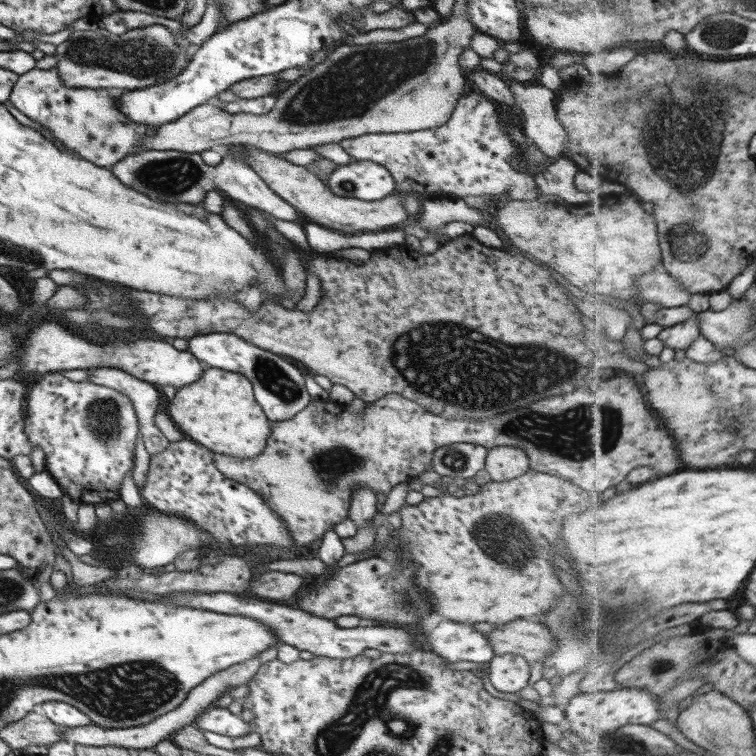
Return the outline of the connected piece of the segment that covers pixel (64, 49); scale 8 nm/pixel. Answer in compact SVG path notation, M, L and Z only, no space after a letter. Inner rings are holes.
M160 24L134 28L122 35L110 34L107 38L93 30L76 31L57 46L56 70L66 88L124 89L128 92L176 78L190 64L193 51L181 49L173 33Z

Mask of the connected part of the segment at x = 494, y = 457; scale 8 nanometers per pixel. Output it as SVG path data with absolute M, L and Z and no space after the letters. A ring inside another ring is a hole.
M496 446L488 450L484 473L495 482L519 478L529 470L529 460L524 450L512 446Z

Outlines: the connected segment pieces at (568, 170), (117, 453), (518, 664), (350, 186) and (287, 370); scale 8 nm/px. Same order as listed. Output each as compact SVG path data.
M565 155L554 159L551 164L541 173L533 175L537 197L539 196L558 196L570 205L588 204L586 192L578 190L574 186L573 169Z
M58 371L45 373L28 386L24 430L32 448L40 447L43 450L46 471L62 487L63 495L80 502L80 505L96 506L118 500L121 484L135 466L139 420L131 398L116 389L100 386L87 379L73 382Z
M504 654L492 657L488 676L500 692L518 692L528 685L532 665L524 657Z
M351 161L330 173L326 186L339 197L377 201L394 192L391 172L372 161Z
M230 333L193 336L188 339L187 350L199 361L209 364L209 367L236 371L248 378L253 384L256 402L271 422L290 420L310 404L312 397L306 391L304 375L295 365L287 362L281 355L254 346L239 336Z

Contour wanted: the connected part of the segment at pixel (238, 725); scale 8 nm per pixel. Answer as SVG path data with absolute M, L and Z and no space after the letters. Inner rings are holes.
M210 707L196 720L196 728L227 737L238 738L251 732L250 725L228 709Z

